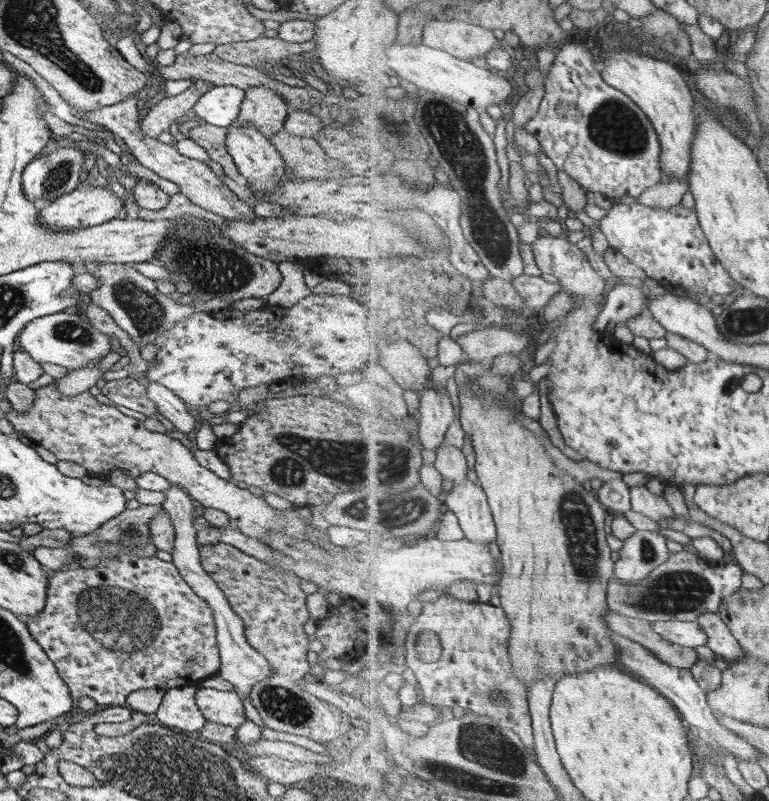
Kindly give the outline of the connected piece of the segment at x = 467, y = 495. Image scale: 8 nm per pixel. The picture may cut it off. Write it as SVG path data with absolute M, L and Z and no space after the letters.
M465 479L455 484L446 496L444 507L458 516L465 538L485 544L498 540L498 528L481 482Z

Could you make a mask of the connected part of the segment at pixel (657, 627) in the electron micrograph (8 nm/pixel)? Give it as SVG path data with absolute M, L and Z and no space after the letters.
M679 620L673 621L655 621L652 627L656 633L659 633L669 642L677 643L683 646L697 648L707 644L707 633L701 628L698 621L685 622Z

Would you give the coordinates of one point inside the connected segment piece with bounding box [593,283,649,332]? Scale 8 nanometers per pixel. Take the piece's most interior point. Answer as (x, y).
(624, 301)

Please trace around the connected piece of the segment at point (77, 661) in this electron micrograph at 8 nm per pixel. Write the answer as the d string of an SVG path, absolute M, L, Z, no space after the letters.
M123 554L120 558L107 557L105 560L97 562L97 564L97 566L91 568L61 568L53 571L49 579L47 579L45 604L42 611L24 620L28 633L43 649L47 658L51 660L59 678L63 679L67 691L71 695L71 701L77 702L79 698L87 696L87 698L93 699L97 705L123 708L126 707L125 696L135 692L135 690L159 689L165 692L179 687L197 686L200 680L219 672L219 653L212 610L202 598L199 598L187 586L186 582L183 582L178 570L171 561L160 560L155 555L141 558L137 555Z

